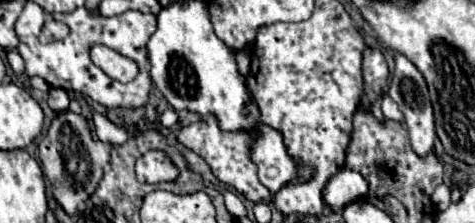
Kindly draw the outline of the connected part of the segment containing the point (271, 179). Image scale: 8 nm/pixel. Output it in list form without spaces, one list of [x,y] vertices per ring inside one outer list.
[[[259,127],[253,139],[251,159],[259,167],[259,181],[271,191],[279,191],[289,181],[305,181],[311,177],[311,169],[299,167],[283,145],[279,131],[271,127]]]

